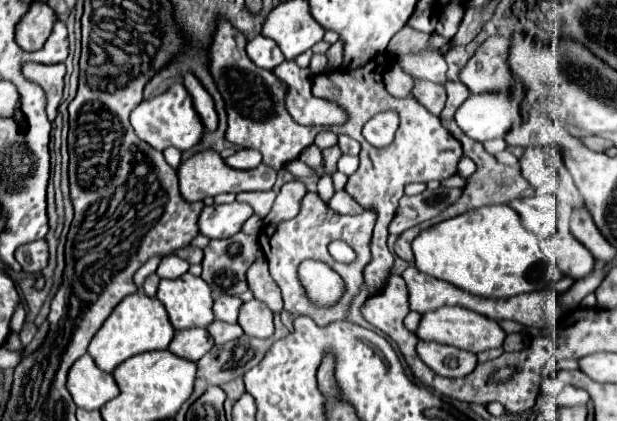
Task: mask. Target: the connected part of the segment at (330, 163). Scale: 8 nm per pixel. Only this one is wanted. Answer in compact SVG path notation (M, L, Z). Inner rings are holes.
M338 146L324 148L324 150L322 150L322 156L324 156L324 168L326 168L326 174L332 174L332 172L336 170L336 162L338 162L338 158L342 156L340 148L338 148Z

